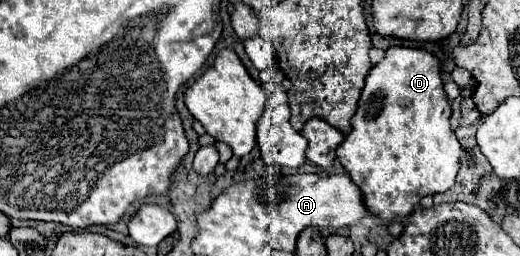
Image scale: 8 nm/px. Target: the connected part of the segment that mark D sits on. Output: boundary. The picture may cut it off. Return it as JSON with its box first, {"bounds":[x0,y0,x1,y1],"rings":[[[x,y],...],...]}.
{"bounds":[337,46,461,220],"rings":[[[391,46],[385,58],[371,68],[365,80],[365,88],[359,98],[355,116],[351,118],[353,130],[337,148],[337,158],[349,172],[351,180],[361,188],[367,208],[383,220],[395,216],[407,216],[419,206],[423,196],[445,192],[455,184],[461,168],[461,146],[451,128],[451,104],[443,90],[441,62],[423,48]]]}

